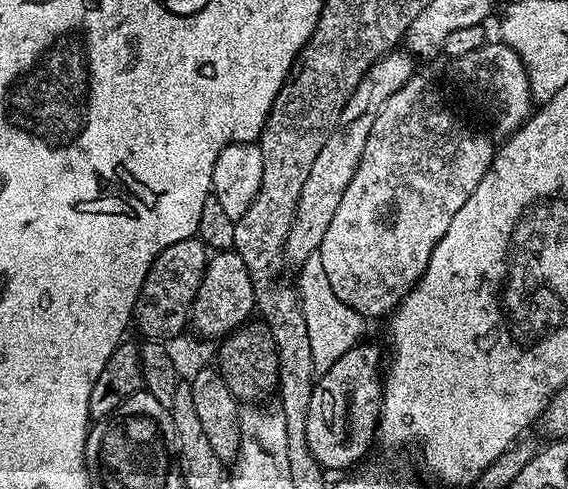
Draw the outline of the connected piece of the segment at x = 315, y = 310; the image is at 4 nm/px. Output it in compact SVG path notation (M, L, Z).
M313 267L301 275L298 280L298 292L302 315L306 315L306 331L310 334L310 355L314 355L314 367L317 374L326 373L346 351L350 351L361 340L364 333L365 318L358 311L346 307L338 295L334 295L334 287L330 287L330 279L326 279L323 269Z

